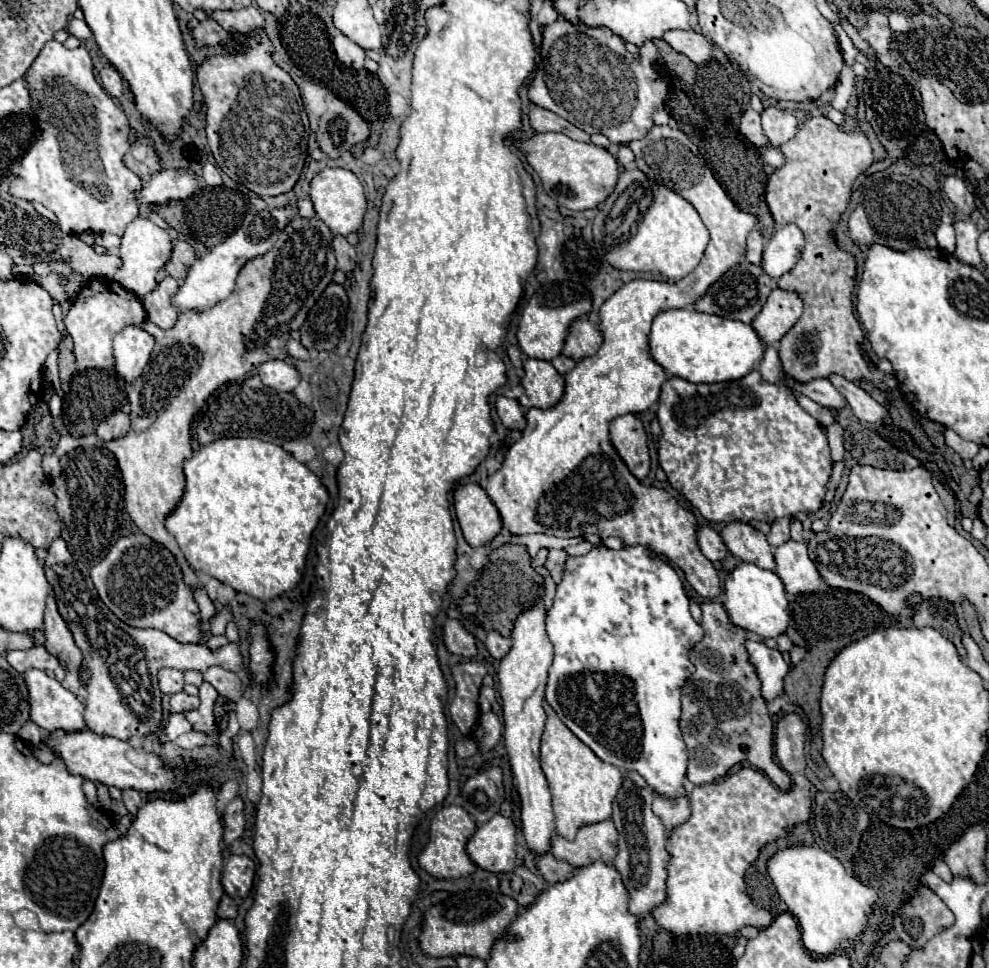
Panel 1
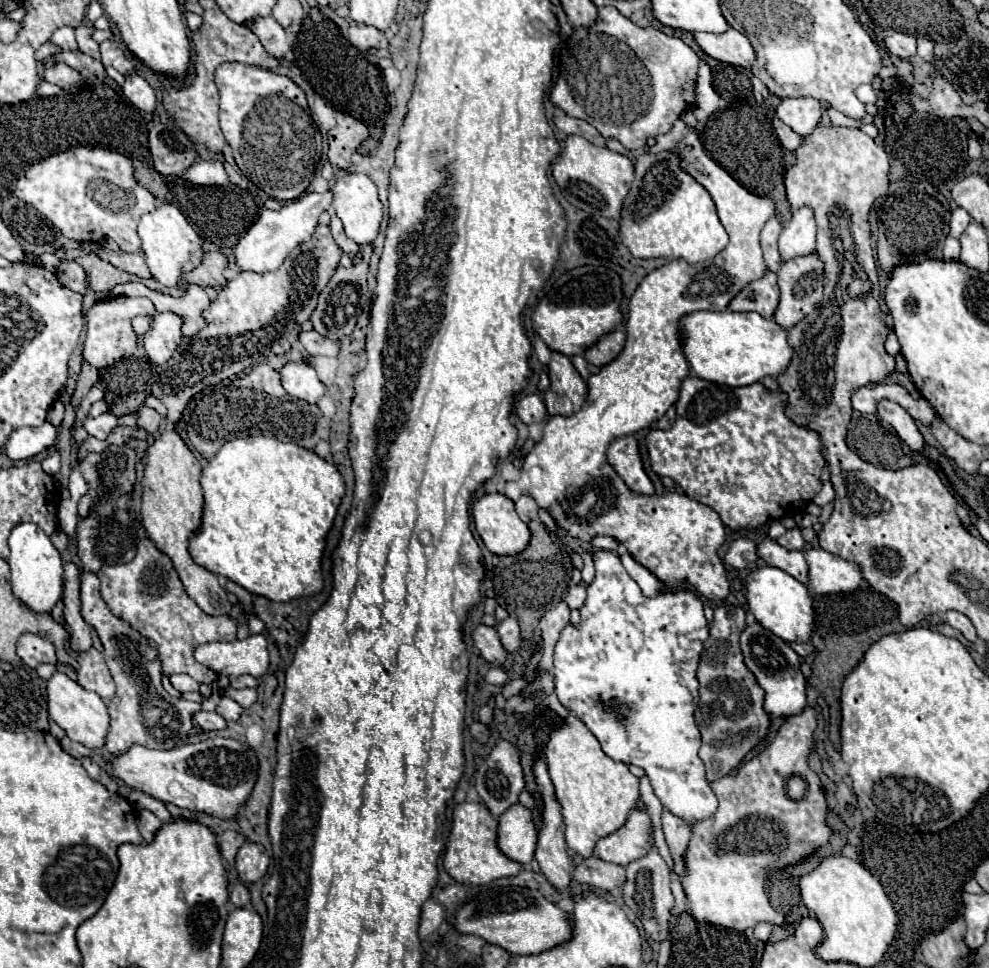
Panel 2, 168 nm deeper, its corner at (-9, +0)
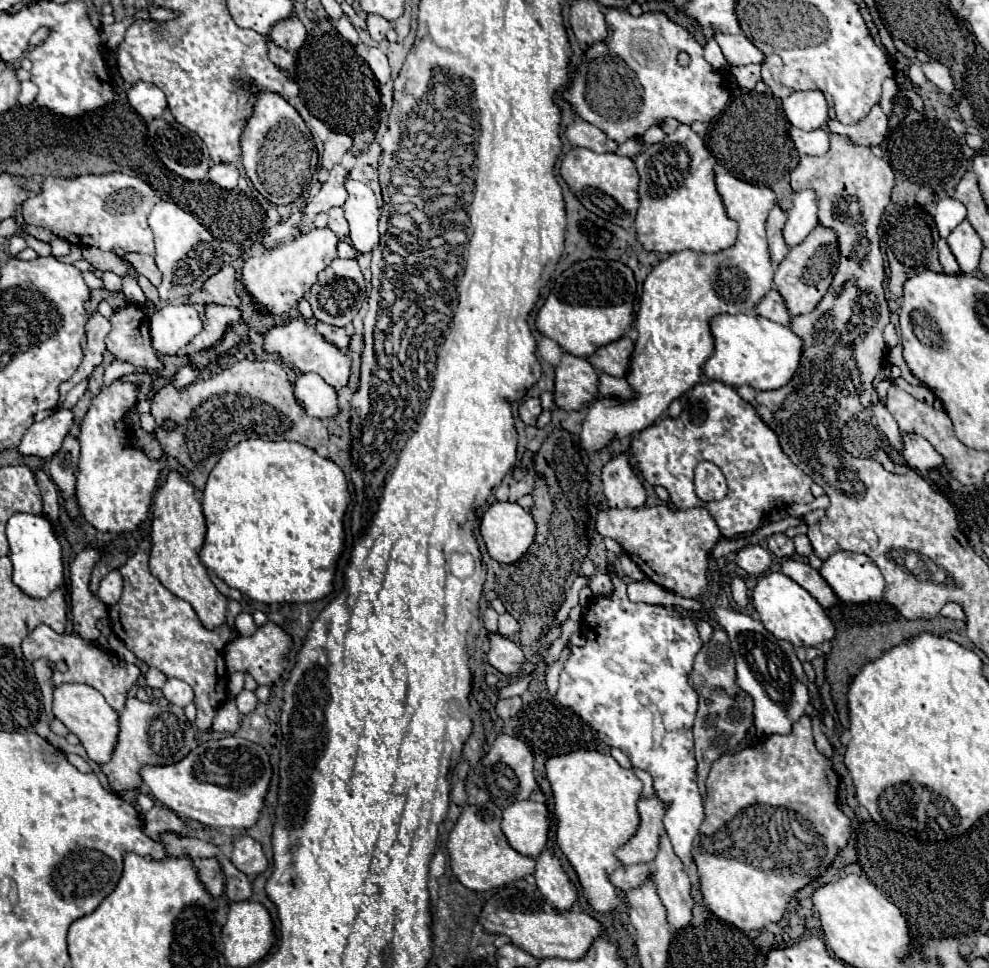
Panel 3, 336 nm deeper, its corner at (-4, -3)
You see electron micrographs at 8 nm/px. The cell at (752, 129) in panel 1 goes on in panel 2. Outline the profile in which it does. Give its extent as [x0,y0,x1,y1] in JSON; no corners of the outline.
[774,119,804,151]

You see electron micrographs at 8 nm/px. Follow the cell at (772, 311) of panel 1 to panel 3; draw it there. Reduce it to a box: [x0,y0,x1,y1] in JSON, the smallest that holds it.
[775,226,839,316]

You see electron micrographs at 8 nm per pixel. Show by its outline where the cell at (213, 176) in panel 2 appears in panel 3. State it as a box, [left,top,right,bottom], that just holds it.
[207,164,239,190]

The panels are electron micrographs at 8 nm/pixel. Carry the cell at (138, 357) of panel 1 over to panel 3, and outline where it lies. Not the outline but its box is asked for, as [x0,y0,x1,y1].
[149,304,201,354]

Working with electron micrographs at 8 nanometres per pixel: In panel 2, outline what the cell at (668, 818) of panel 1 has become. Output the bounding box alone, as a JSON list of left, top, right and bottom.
[662,811,692,879]

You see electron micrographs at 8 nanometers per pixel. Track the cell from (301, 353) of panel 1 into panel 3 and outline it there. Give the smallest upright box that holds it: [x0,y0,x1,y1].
[313,322,349,350]

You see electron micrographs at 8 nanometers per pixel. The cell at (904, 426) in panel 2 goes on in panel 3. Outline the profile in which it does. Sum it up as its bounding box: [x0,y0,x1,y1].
[901,432,943,474]

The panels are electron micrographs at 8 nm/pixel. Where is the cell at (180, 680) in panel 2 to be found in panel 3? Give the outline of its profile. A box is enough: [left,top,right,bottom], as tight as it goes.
[161,678,193,708]

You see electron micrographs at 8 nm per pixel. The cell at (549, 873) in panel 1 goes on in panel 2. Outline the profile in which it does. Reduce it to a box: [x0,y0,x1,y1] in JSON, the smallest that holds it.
[574,859,626,891]

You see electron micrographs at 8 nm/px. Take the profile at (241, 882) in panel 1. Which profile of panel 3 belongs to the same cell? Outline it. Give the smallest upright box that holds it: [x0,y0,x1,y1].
[231,836,267,878]

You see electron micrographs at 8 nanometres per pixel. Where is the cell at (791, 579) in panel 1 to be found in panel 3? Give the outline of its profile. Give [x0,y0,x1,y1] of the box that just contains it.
[819,552,885,602]

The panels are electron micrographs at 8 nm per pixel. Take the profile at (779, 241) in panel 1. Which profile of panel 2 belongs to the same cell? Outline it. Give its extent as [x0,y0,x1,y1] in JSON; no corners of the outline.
[780,207,816,261]

